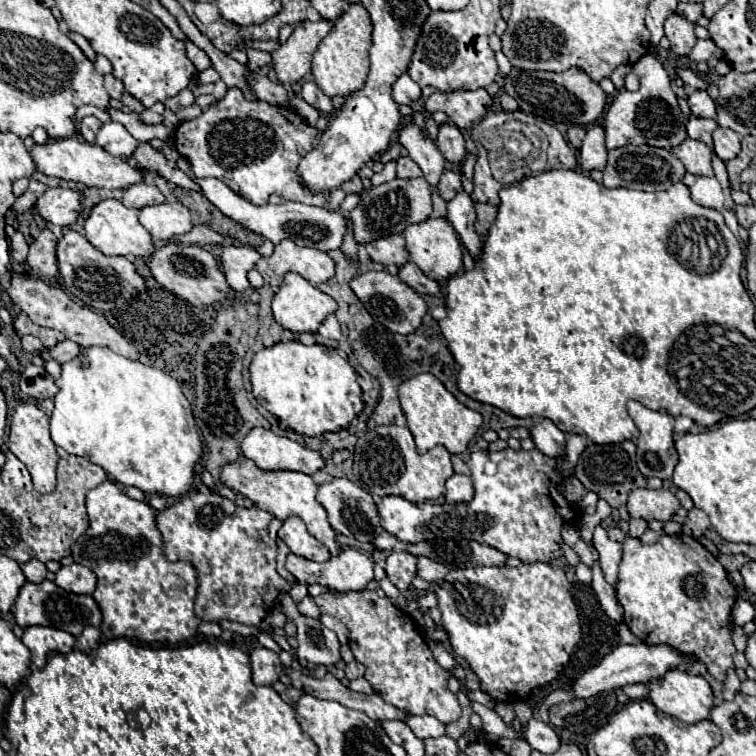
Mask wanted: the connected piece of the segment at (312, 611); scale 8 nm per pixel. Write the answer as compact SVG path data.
M306 596L300 604L298 604L298 610L304 614L304 616L310 616L310 618L320 618L320 612L316 608L316 604L312 602L310 596Z

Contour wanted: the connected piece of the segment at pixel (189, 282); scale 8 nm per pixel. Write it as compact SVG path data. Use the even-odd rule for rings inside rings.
M172 244L158 248L150 256L150 272L166 290L174 292L182 300L188 300L192 306L208 306L214 302L222 302L230 294L230 286L226 282L226 276L222 274L216 258L204 250L202 246L186 246L186 244Z

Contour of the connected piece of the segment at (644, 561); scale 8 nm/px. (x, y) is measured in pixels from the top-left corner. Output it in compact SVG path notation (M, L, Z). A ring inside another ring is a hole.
M684 534L662 536L654 544L642 544L638 538L626 538L618 578L616 594L624 608L624 622L632 634L636 634L644 644L668 644L680 654L706 664L708 672L718 682L726 680L726 672L734 668L732 656L736 654L732 644L734 622L730 618L732 606L736 602L736 588L728 580L724 566L700 542Z

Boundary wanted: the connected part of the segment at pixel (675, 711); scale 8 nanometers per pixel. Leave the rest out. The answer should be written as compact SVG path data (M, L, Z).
M668 670L662 678L652 680L650 700L658 710L680 718L686 724L698 724L710 716L714 694L702 676L692 676L686 670Z

